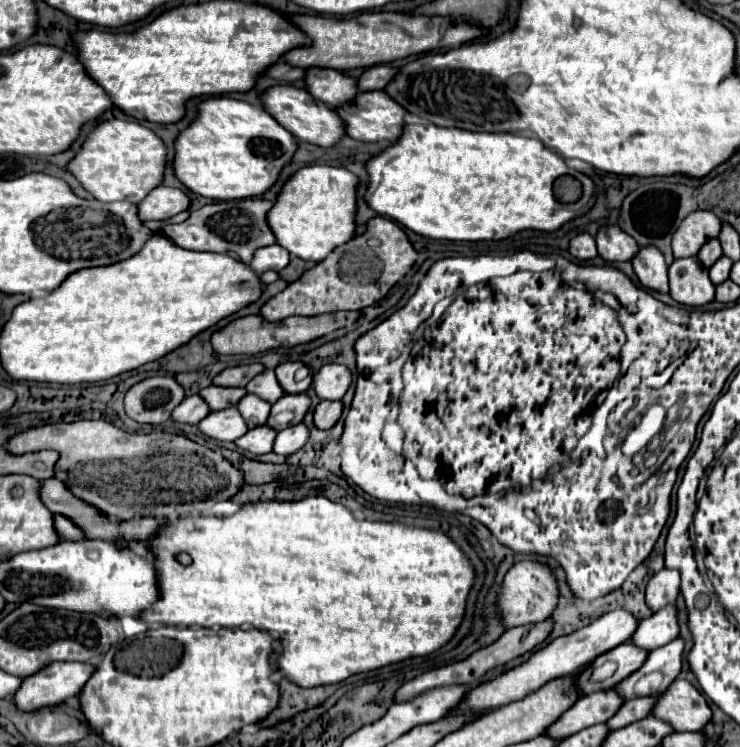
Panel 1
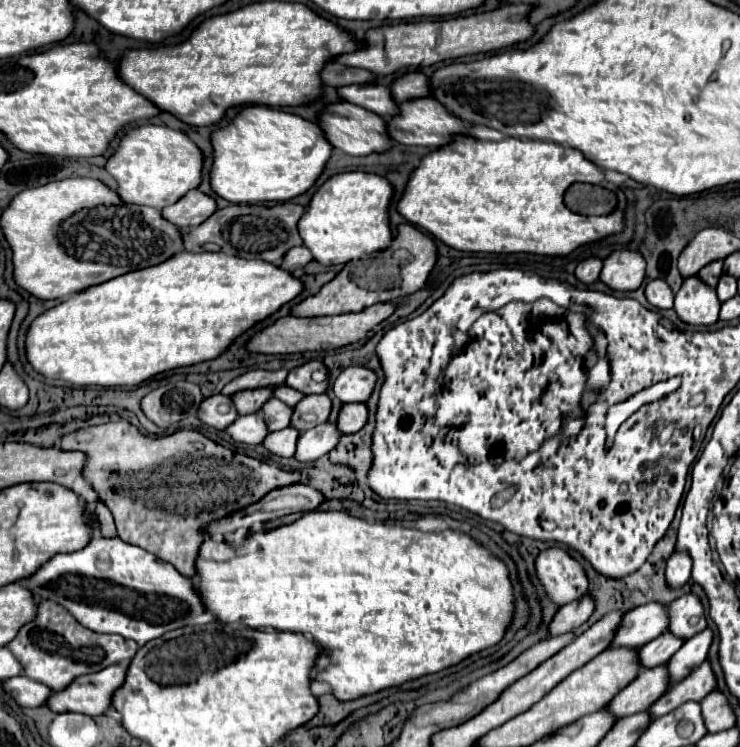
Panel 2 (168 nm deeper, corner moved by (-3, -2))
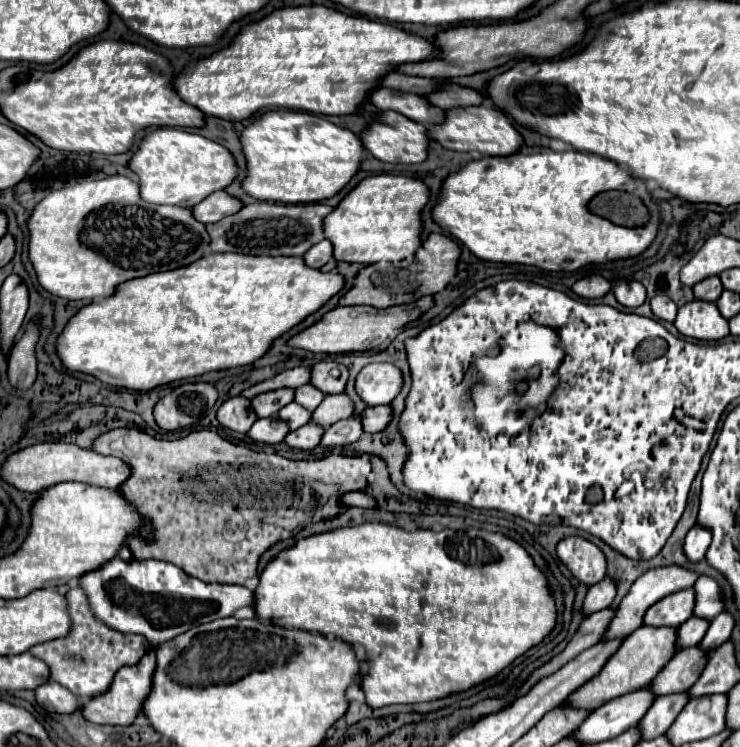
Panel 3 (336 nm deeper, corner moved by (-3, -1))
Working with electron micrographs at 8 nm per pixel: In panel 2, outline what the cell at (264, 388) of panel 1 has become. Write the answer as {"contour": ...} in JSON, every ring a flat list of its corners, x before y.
{"contour":[[278,384,278,386,274,386,274,398,282,400,282,402,288,404,288,406,298,404,298,402,302,400,302,396,304,396,302,392,298,392,298,390,294,390,294,388,286,386,286,384]]}

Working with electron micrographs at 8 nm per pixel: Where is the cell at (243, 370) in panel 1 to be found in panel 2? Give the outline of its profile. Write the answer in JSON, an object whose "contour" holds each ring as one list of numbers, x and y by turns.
{"contour":[[250,370,242,376,236,376,232,382,228,382,224,388,222,388,222,394,226,396,232,396,234,392,240,392,240,390,250,390,250,388,264,388,264,386,274,386,274,384,280,384,286,380,286,374,288,370]]}

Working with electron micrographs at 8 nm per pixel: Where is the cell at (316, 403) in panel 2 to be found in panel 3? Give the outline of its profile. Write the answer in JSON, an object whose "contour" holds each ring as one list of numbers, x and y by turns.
{"contour":[[326,395,322,405,312,413,312,421,322,425,322,427,330,427,336,421,342,419,350,419,354,415,354,401,348,395]]}

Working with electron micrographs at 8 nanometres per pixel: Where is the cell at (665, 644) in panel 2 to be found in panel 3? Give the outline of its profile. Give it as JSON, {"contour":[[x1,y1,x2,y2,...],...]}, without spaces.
{"contour":[[690,617,686,623,682,623,678,627,678,647,694,647,702,641,702,637,706,635,706,629,710,627,708,619,700,619,700,617]]}

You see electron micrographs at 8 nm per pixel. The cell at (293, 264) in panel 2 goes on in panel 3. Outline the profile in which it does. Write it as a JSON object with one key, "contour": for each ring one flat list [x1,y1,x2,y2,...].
{"contour":[[326,239,320,241,320,243,316,243,316,245,304,255,306,265,316,267,316,269,324,267,330,259,332,259,332,245,330,245,330,241,326,241]]}

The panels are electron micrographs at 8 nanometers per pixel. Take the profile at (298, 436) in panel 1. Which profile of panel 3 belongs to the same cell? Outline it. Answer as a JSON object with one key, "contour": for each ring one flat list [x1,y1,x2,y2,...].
{"contour":[[358,417,344,419,326,429,320,445,324,445,324,447,350,445,350,443,356,443,362,437,362,433,364,433,364,429,362,429,362,421]]}

